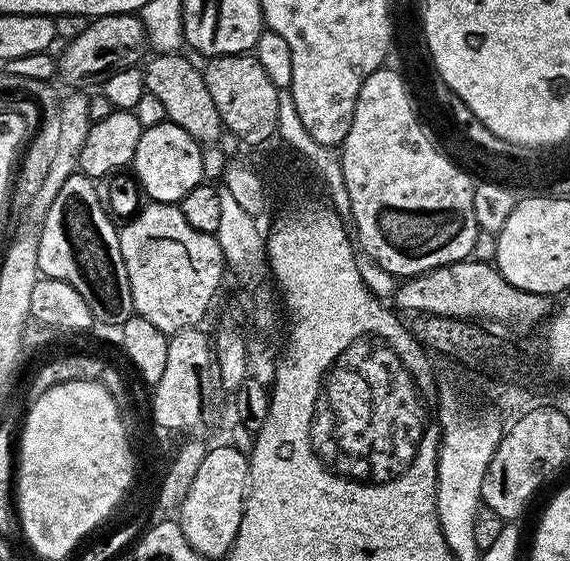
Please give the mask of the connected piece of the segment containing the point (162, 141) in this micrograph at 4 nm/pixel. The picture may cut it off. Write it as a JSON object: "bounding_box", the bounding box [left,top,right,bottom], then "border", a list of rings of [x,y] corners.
{"bounding_box":[131,120,205,204],"border":[[[166,120],[142,129],[131,170],[140,182],[142,191],[152,201],[177,204],[183,196],[187,196],[187,192],[191,192],[191,188],[202,185],[205,158],[201,155],[201,150],[202,143],[195,141],[183,128]]]}

